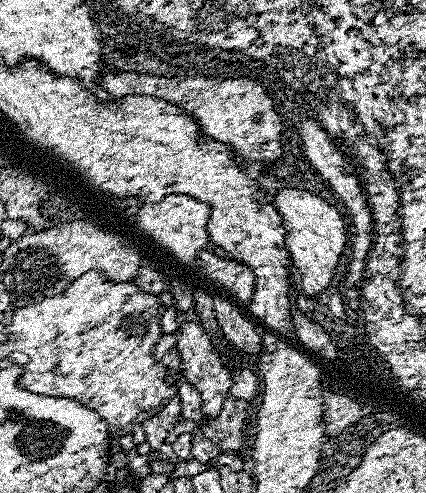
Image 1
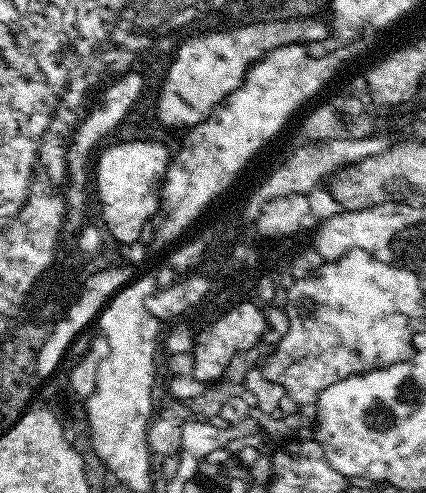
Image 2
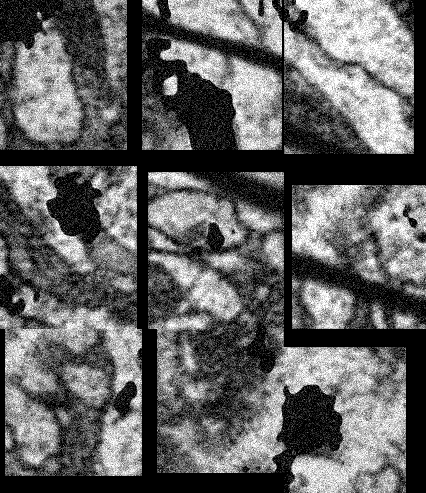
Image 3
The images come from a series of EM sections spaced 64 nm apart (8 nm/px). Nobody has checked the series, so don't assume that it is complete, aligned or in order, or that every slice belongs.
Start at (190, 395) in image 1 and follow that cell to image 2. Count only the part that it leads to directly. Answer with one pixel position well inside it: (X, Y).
(241, 363)

